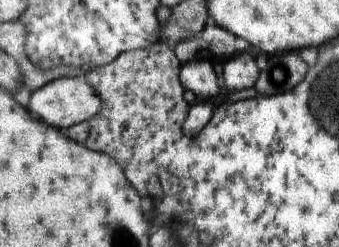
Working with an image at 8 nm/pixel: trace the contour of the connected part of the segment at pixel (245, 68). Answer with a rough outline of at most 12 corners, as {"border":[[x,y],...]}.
{"border":[[246,50],[226,59],[230,92],[252,88],[259,68]]}

